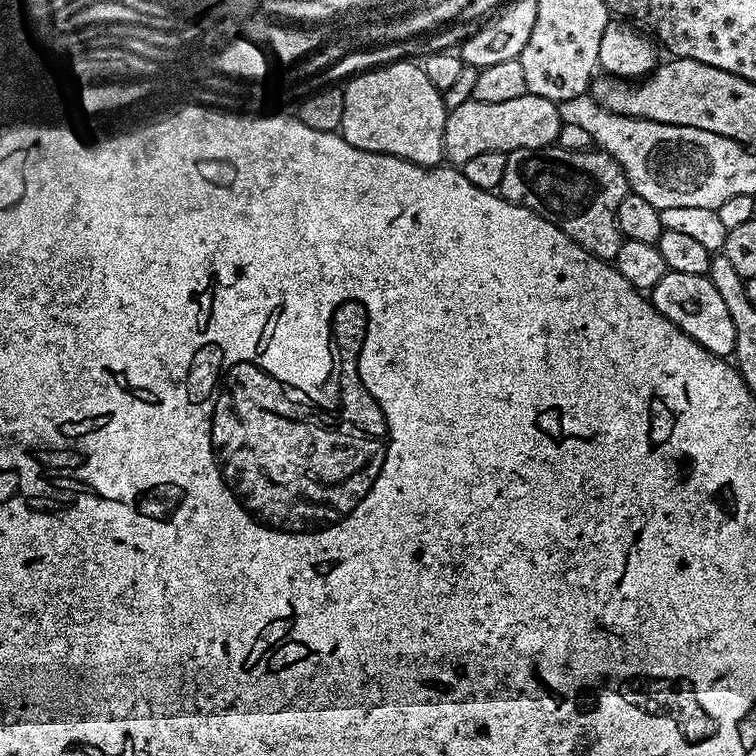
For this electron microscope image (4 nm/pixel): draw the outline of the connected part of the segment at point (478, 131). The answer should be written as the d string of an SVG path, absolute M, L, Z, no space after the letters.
M525 94L518 98L510 98L510 102L497 104L476 104L476 128L467 128L460 124L461 113L449 111L444 122L443 155L448 156L453 165L463 166L470 158L474 158L477 150L495 148L505 154L515 152L517 148L546 148L562 129L560 111L557 101L547 100L541 96Z

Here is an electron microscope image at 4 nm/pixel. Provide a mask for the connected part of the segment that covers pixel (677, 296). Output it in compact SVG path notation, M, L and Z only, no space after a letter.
M669 270L662 280L650 290L650 299L660 313L671 324L694 338L698 346L710 350L710 354L731 357L735 350L735 330L733 319L726 308L725 300L718 294L717 286L708 274L682 274Z

